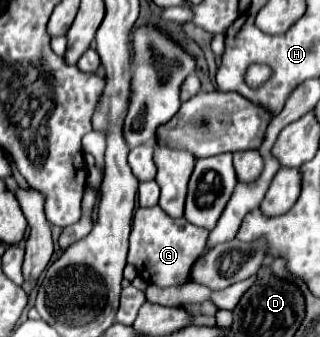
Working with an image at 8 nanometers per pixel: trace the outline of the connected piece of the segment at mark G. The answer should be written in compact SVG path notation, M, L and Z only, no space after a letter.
M161 206L151 208L137 208L135 210L135 224L131 228L129 238L129 256L127 262L131 262L139 276L143 280L149 280L157 286L175 286L187 282L189 270L197 258L207 248L209 230L201 230L199 226L193 226L185 218L169 218Z

